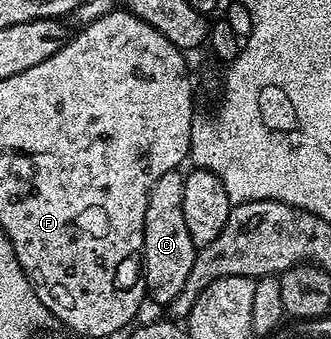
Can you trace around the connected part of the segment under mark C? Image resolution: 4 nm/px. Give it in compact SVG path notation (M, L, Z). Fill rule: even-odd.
M181 170L169 171L152 185L144 213L142 273L151 300L169 305L177 297L180 289L184 289L184 281L188 281L188 273L192 273L195 250L188 225L184 225L184 175Z

